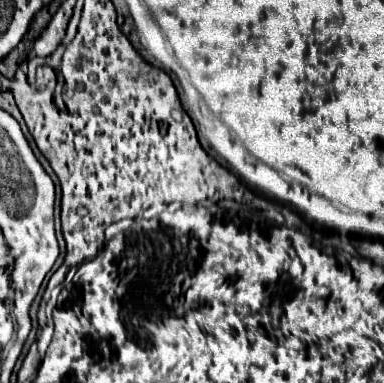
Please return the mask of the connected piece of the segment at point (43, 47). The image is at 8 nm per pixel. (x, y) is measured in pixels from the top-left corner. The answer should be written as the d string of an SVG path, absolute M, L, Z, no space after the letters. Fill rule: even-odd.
M51 18L51 22L47 24L47 28L39 34L39 38L35 40L35 48L33 48L33 56L41 56L41 58L47 58L49 54L53 54L57 48L59 48L59 44L63 42L63 30L67 30L67 28L63 28L63 26L67 26L69 22L61 22L59 18ZM53 28L57 28L57 30L53 30Z

